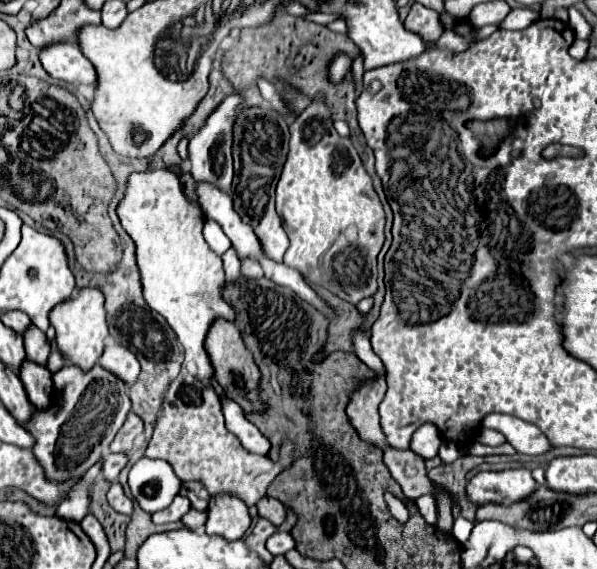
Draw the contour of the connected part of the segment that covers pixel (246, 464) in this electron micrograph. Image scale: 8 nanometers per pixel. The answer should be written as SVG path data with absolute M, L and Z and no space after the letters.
M143 171L129 175L125 197L117 205L117 217L135 243L145 301L165 317L185 353L183 369L165 393L163 411L157 417L145 457L171 463L179 479L199 479L211 495L223 491L239 493L247 505L255 505L265 497L269 483L292 465L294 446L285 440L279 461L273 463L265 455L245 451L239 439L225 427L219 397L211 387L213 367L203 341L215 317L233 321L235 311L221 297L225 283L223 263L203 239L205 215L201 205L183 195L179 179L169 171Z

